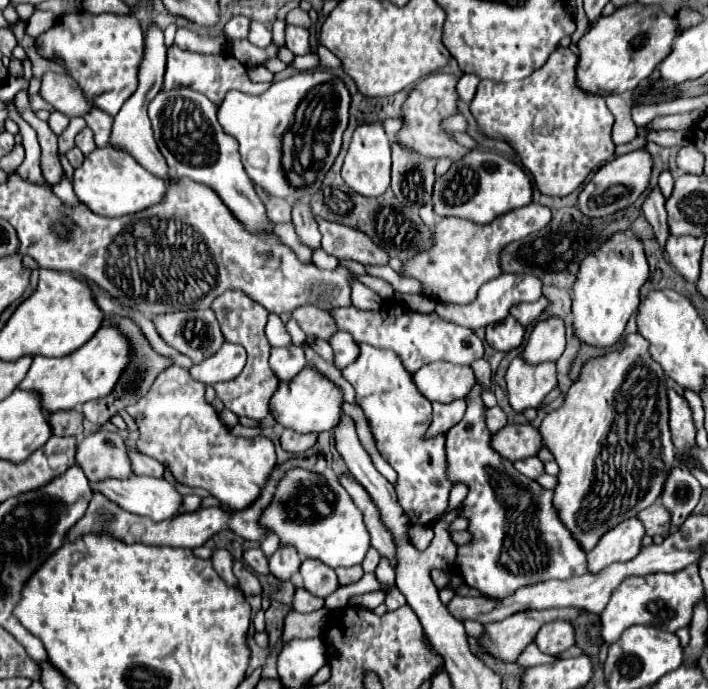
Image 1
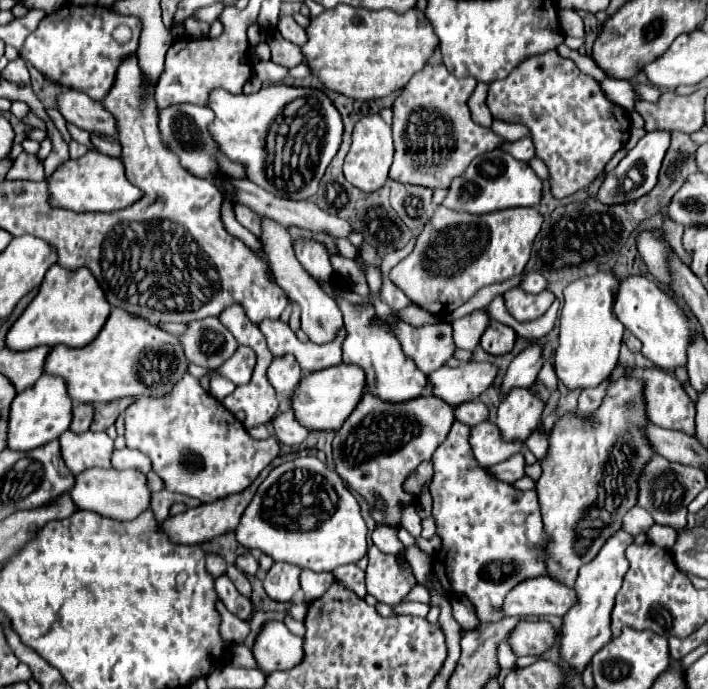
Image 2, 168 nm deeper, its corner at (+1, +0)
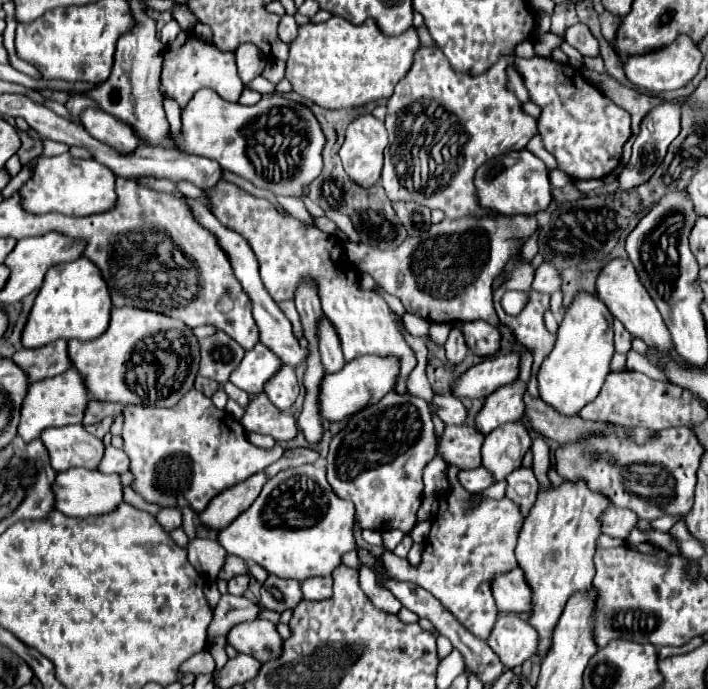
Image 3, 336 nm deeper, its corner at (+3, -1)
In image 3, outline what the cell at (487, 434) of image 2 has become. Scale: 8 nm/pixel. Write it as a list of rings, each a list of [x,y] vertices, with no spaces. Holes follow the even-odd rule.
[[[447,425],[439,437],[437,453],[447,465],[459,469],[475,469],[481,465],[481,443],[485,437],[475,427]]]

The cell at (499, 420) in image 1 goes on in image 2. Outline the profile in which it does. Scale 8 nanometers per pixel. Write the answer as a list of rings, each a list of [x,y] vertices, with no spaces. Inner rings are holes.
[[[479,400],[465,402],[463,406],[457,406],[455,418],[467,426],[477,426],[479,422],[485,422],[489,418],[489,408]]]

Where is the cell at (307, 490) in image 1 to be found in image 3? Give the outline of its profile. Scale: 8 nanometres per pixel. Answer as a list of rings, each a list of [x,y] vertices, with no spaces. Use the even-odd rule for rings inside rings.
[[[301,465],[269,479],[255,503],[219,531],[217,543],[225,547],[229,555],[255,561],[267,573],[305,581],[309,577],[331,575],[331,571],[341,565],[341,555],[355,547],[353,525],[355,507],[333,495],[325,479],[325,469]]]

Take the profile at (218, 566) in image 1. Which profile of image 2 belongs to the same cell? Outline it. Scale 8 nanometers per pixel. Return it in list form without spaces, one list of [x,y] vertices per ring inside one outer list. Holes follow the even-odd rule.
[[[221,574],[221,576],[215,578],[215,590],[217,590],[221,602],[227,606],[229,612],[233,612],[235,616],[239,616],[241,620],[249,618],[249,614],[251,614],[251,600],[245,598],[243,594],[239,594],[235,590],[233,582],[225,574]]]

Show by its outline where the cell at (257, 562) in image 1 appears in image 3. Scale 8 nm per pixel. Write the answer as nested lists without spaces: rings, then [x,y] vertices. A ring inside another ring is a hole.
[[[229,555],[225,567],[219,571],[219,579],[229,581],[231,577],[241,575],[241,573],[247,573],[247,569],[245,569],[245,561],[243,561],[243,559],[237,559],[235,555]]]

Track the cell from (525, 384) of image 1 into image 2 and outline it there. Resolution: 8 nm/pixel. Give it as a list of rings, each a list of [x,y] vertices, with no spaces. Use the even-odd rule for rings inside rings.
[[[531,388],[511,390],[511,394],[507,394],[497,410],[497,426],[503,438],[525,442],[527,436],[539,426],[543,410],[543,402],[539,402],[539,398],[531,394]]]

